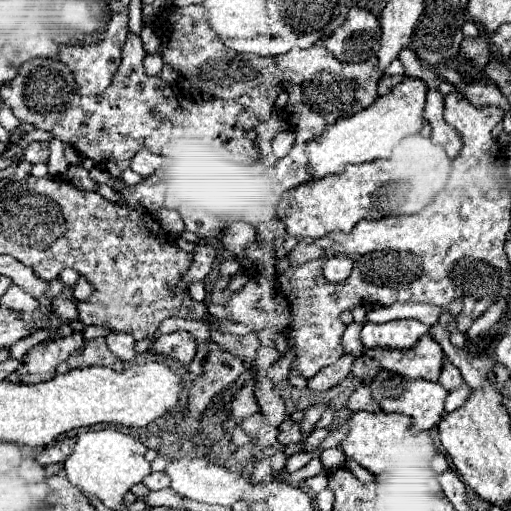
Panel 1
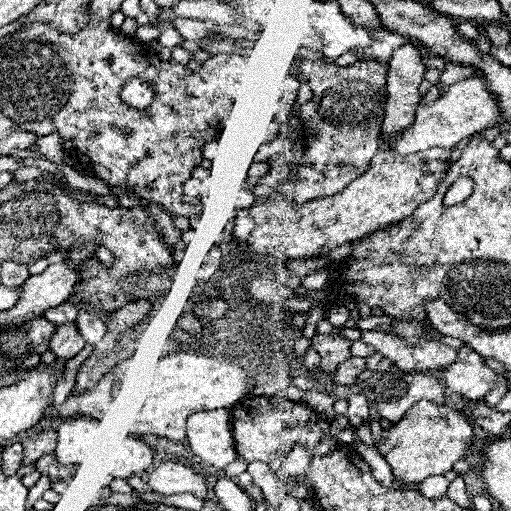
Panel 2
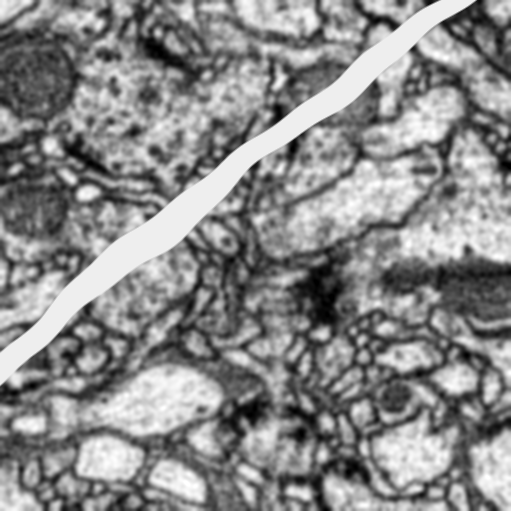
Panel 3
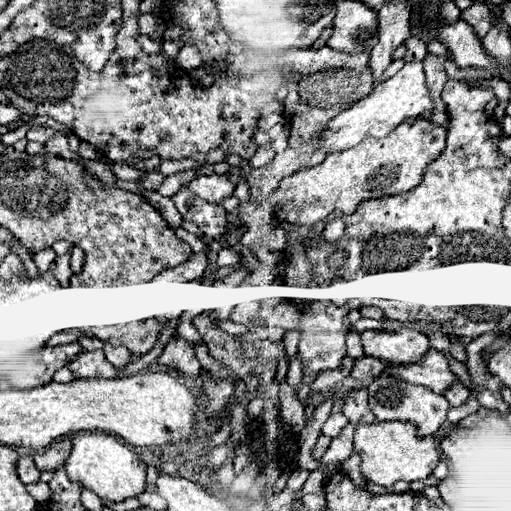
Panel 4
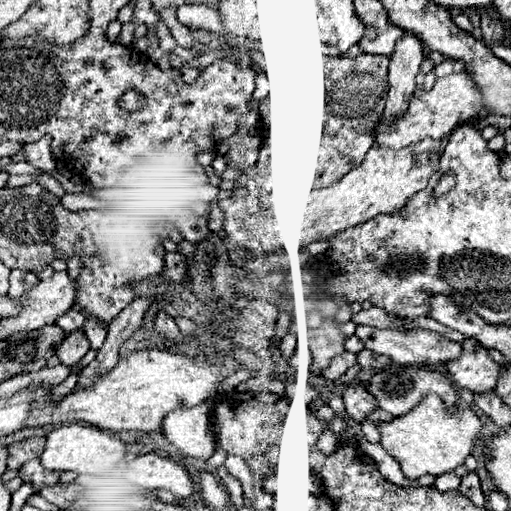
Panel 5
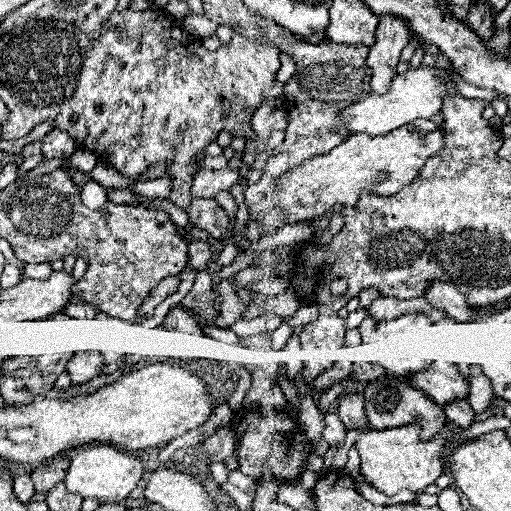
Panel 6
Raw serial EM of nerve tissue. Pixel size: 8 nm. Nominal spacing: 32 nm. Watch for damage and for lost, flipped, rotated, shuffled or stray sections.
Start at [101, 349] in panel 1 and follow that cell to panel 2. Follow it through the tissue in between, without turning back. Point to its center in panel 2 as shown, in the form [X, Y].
[67, 342]

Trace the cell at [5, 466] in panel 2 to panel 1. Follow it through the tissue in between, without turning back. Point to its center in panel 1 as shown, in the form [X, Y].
[30, 471]

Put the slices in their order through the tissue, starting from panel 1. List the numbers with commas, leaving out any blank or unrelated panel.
1, 4, 6, 3, 5, 2

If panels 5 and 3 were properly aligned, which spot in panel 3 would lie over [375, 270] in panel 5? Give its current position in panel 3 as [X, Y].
[382, 281]

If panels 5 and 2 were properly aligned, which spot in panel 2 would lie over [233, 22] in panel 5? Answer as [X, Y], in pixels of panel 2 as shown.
[240, 14]

